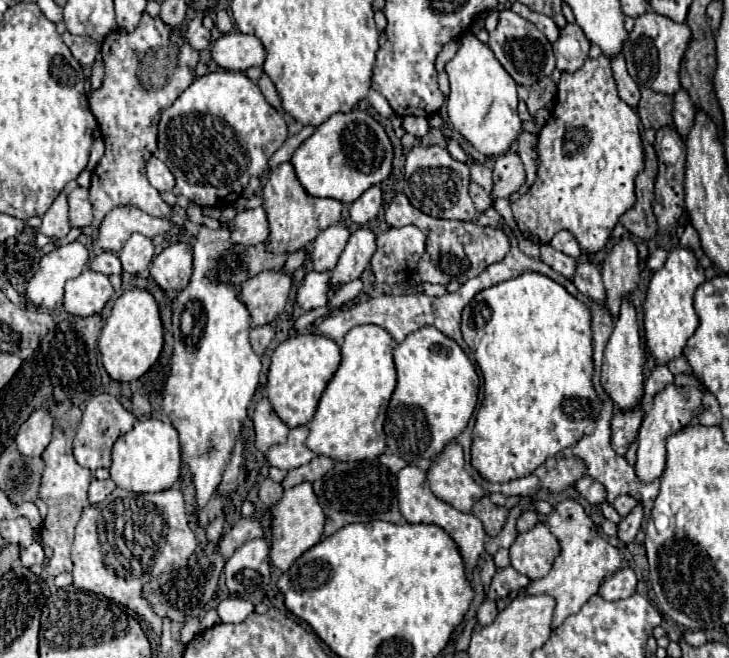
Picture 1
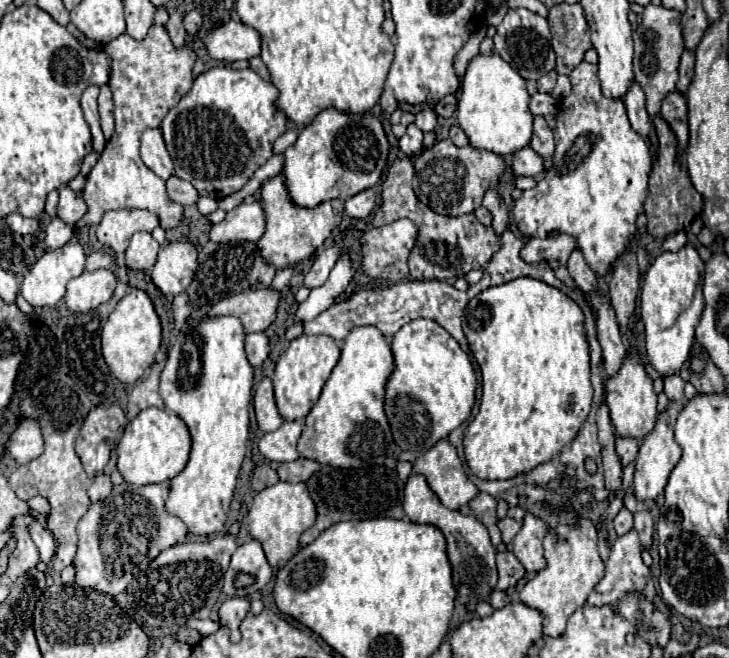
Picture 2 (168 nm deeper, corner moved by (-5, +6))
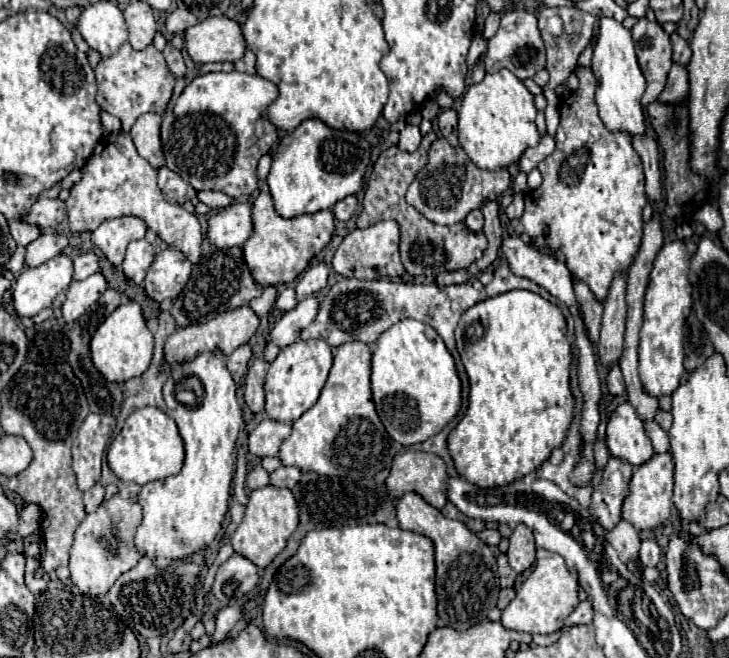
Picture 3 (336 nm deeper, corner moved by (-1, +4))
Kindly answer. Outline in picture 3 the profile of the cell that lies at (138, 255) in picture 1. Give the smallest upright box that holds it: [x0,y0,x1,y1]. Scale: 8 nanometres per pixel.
[122,239,156,285]

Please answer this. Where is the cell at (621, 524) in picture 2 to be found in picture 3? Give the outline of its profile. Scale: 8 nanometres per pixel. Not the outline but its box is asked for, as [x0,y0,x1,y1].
[604,519,640,561]

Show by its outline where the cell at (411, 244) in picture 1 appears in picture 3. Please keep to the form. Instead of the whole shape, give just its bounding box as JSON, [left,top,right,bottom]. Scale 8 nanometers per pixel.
[332,221,406,279]

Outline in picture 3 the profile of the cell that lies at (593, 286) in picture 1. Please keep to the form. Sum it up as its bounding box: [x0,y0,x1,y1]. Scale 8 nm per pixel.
[606,363,626,395]

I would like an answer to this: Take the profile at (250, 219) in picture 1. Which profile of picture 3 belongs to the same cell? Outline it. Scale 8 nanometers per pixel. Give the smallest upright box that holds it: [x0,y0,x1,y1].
[208,203,254,249]

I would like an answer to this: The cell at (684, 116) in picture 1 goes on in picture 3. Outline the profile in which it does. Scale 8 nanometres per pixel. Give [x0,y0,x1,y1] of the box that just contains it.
[670,33,692,67]

